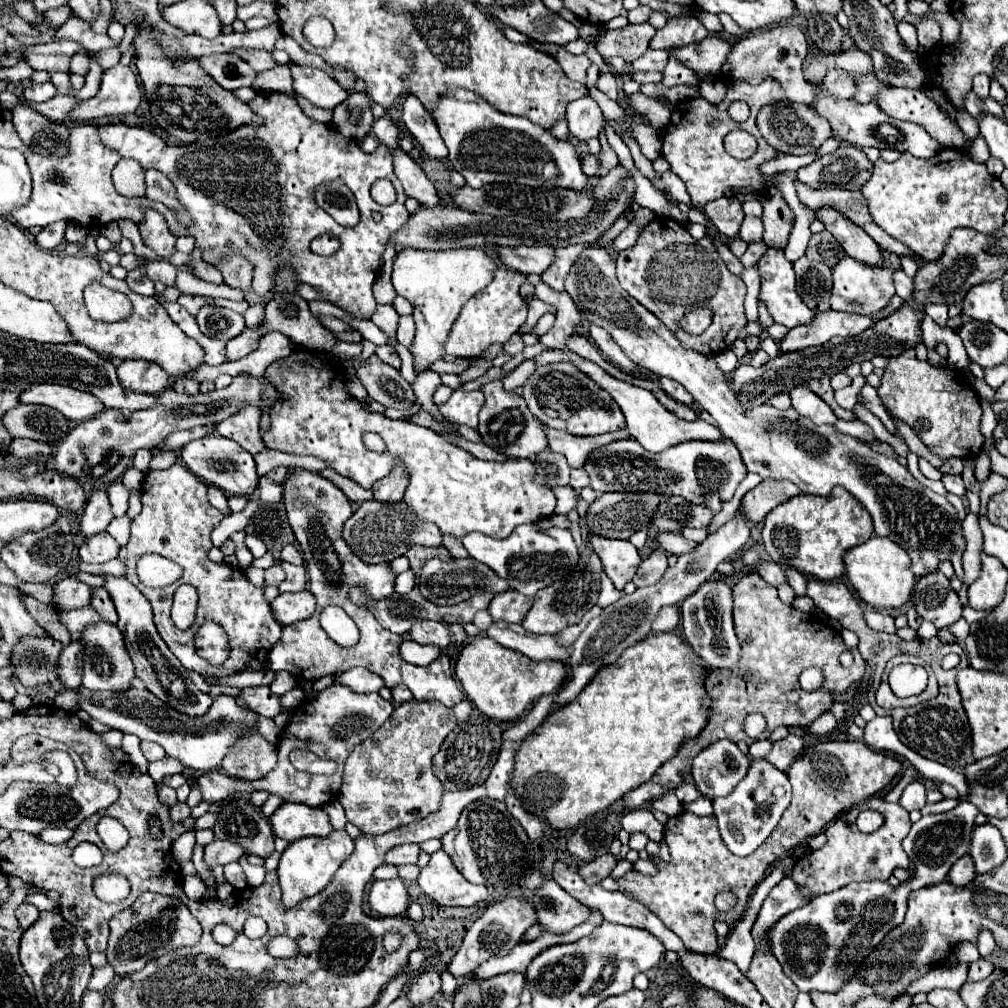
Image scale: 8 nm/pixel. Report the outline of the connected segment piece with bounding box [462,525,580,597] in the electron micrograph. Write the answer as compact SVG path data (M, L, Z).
M520 525L506 539L494 539L494 537L486 537L482 533L470 533L462 539L462 545L470 553L472 559L486 563L502 579L506 579L512 589L516 589L528 597L536 595L536 591L544 589L546 585L566 577L580 559L570 531L558 529L558 527L554 527L554 535L548 535L542 529L538 529L536 525Z

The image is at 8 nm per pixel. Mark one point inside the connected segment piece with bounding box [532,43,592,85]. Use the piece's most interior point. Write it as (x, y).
(575, 66)

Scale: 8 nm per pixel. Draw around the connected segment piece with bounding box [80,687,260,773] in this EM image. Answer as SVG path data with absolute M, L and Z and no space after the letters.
M80 687L80 693L82 693L80 707L92 719L112 729L118 729L122 733L132 733L140 739L162 745L168 757L178 759L184 767L190 767L198 773L220 769L222 759L232 751L232 747L240 741L240 737L246 731L258 727L258 717L260 717L258 713L240 707L236 699L228 695L220 695L218 699L214 699L206 715L188 717L168 707L146 689L130 687L126 691L88 691Z

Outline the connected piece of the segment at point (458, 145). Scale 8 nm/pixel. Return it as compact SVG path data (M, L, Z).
M450 87L444 95L438 97L438 103L432 109L432 117L450 151L450 165L464 175L470 187L482 187L484 183L520 183L528 187L572 187L576 191L582 191L588 185L588 177L582 173L580 165L580 151L570 139L556 139L548 129L534 125L526 117L508 115L502 111L498 113L496 107L492 107L470 89Z

